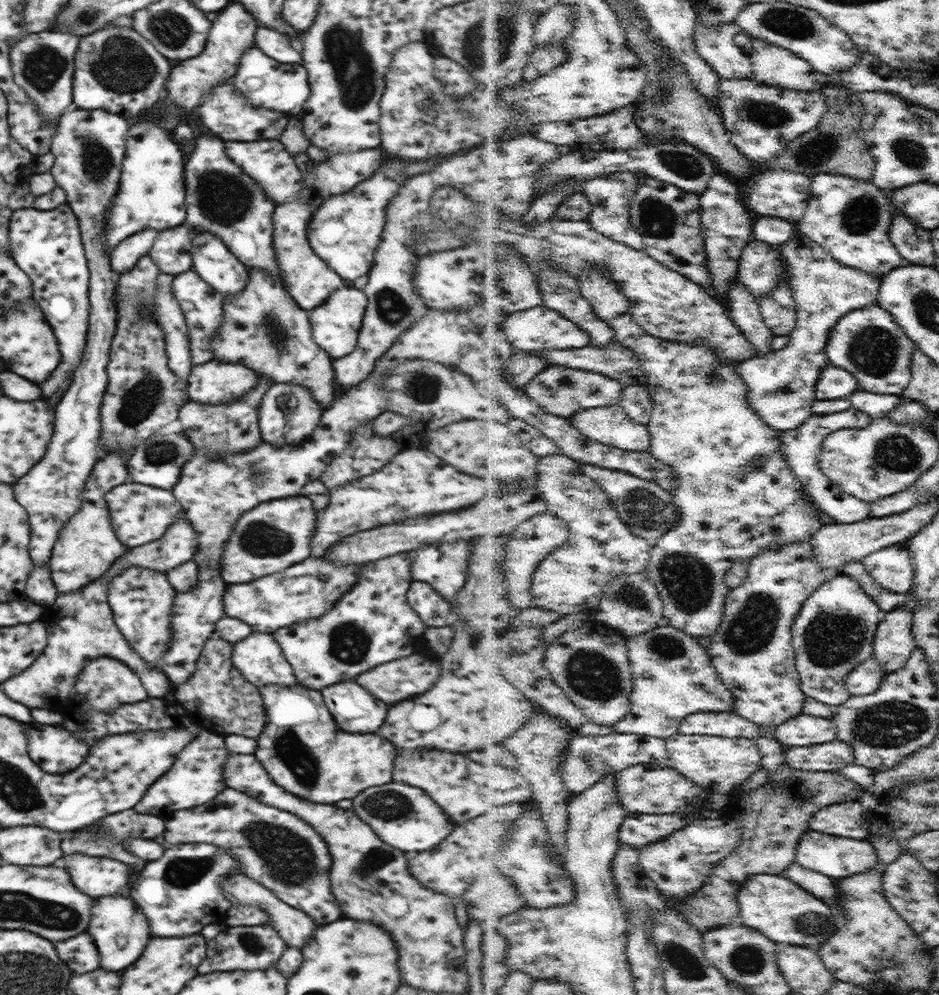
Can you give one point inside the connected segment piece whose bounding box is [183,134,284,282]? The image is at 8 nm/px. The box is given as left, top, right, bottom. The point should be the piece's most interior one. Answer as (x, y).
(221, 198)

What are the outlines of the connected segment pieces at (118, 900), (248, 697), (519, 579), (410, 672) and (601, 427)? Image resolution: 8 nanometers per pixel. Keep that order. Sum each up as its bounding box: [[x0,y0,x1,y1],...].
[[88,894,152,970],[173,636,268,739],[506,512,571,610],[356,656,440,704],[572,404,653,452]]

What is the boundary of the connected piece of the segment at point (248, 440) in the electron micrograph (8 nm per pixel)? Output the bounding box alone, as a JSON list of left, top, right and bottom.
[177,377,274,458]

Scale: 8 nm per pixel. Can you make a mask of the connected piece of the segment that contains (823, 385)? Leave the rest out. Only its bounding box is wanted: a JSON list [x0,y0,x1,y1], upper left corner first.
[819,364,860,401]

